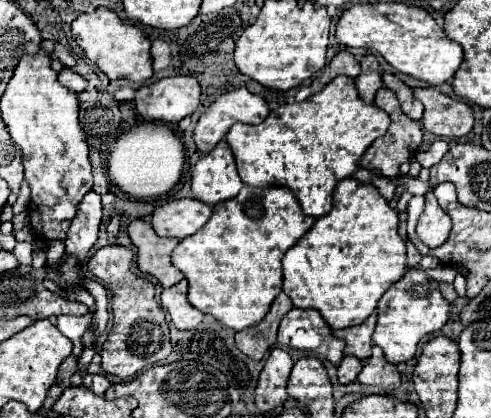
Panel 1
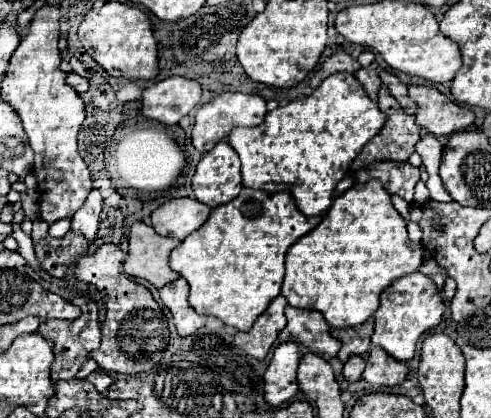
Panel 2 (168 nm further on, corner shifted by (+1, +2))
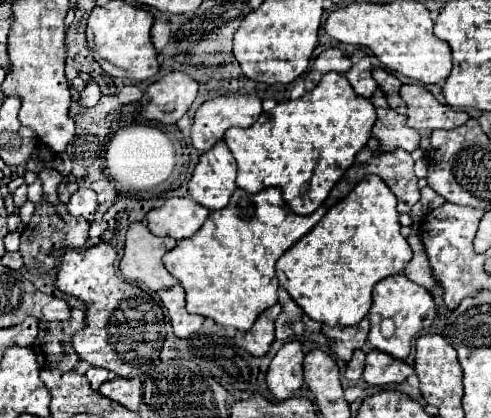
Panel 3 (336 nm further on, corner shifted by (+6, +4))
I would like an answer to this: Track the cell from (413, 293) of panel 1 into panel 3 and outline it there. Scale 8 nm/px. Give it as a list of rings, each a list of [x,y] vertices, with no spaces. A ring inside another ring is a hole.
[[[396,274],[396,276],[388,276],[388,278],[380,280],[374,286],[372,296],[374,296],[374,302],[372,302],[372,308],[368,314],[368,318],[370,318],[368,342],[372,344],[372,348],[382,350],[398,360],[404,360],[410,354],[412,338],[422,328],[428,328],[436,316],[434,298],[426,288],[408,280],[404,274]]]

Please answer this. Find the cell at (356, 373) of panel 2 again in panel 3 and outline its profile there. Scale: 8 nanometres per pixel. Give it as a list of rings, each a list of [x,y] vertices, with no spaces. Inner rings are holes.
[[[356,350],[354,352],[354,356],[352,356],[352,360],[346,364],[346,370],[344,370],[344,376],[348,378],[348,380],[352,380],[352,382],[356,382],[356,380],[360,380],[362,378],[362,370],[364,370],[364,352],[362,350]]]

